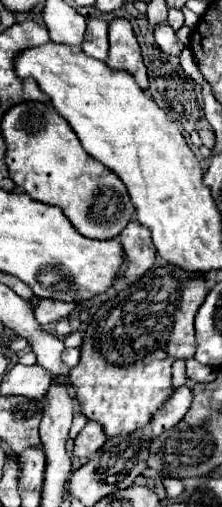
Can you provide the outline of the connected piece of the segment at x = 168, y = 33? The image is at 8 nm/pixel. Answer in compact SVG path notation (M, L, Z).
M159 24L155 28L155 42L163 52L167 52L171 56L179 56L181 50L185 48L185 44L177 40L175 30L171 26L167 26L167 24Z

